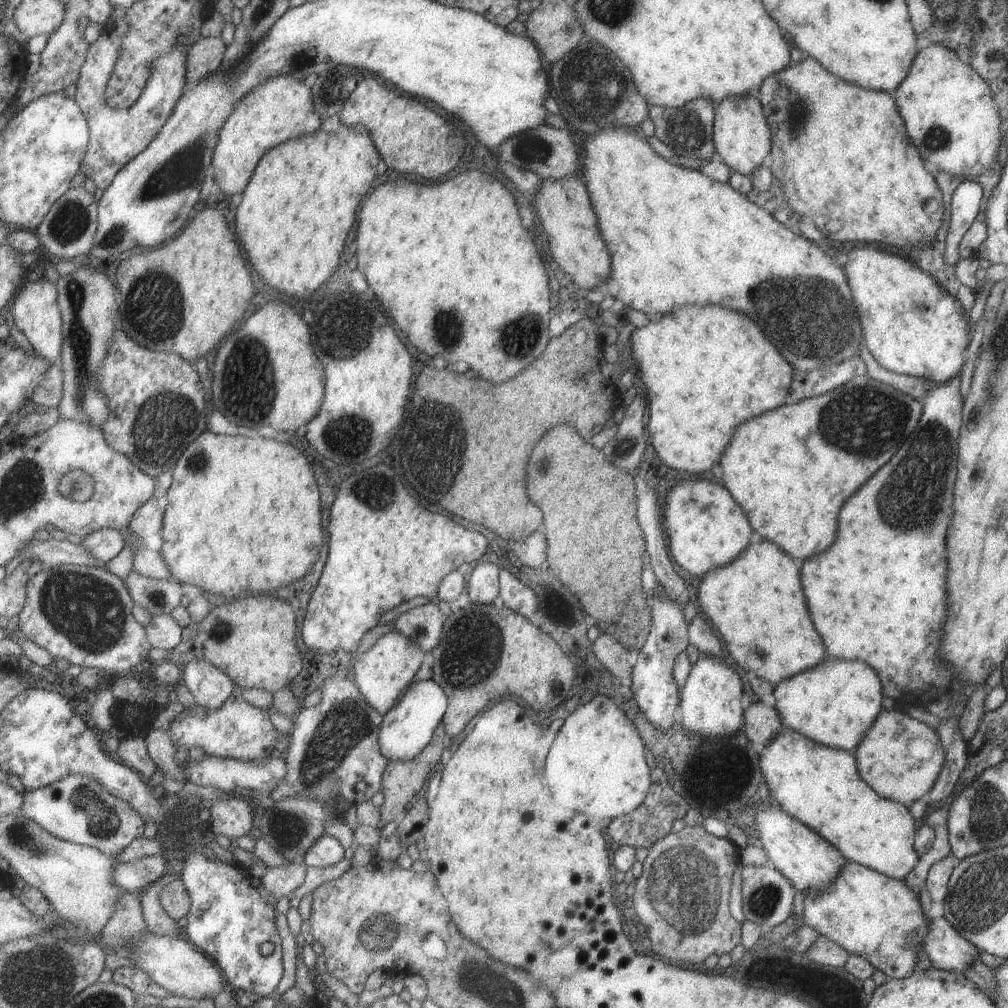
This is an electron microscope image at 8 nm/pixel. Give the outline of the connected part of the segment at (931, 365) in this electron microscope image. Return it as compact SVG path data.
M855 246L847 252L847 262L842 266L844 270L847 284L851 288L851 294L853 294L854 307L860 322L862 330L862 338L865 340L867 350L873 356L874 360L885 368L885 370L891 370L899 374L909 374L909 376L922 376L933 381L934 384L944 383L948 378L956 375L960 372L961 365L964 363L965 356L961 355L963 349L969 343L969 326L967 325L969 314L965 313L961 303L951 296L928 272L921 270L915 264L905 260L905 258L898 255L891 254L891 252L883 252L883 250L877 250L877 248L871 248L871 246Z

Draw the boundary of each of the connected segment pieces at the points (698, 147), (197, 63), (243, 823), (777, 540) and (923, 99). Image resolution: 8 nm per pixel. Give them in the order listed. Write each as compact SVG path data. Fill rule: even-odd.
M700 96L688 100L680 107L651 105L648 107L648 117L654 124L654 136L670 148L675 155L681 159L691 157L709 161L715 158L714 144L711 140L714 109L715 104L711 99Z
M203 37L188 50L188 82L199 82L216 73L225 60L223 38Z
M243 796L222 797L210 808L209 825L214 835L226 835L229 838L239 838L255 830L253 828L253 805Z
M867 376L853 378L823 396L801 400L791 406L775 407L741 422L739 428L735 428L729 446L718 460L722 485L743 508L751 528L759 536L771 540L795 560L811 558L835 540L839 506L877 468L881 468L893 452L897 452L903 438L913 432L922 410L923 405L918 399L880 381L869 380Z
M929 45L919 49L903 80L894 90L894 101L897 112L907 128L907 136L911 144L917 148L924 164L930 169L941 169L951 175L961 175L971 179L972 176L988 169L997 160L997 147L1003 139L1000 131L1000 118L992 106L992 94L987 83L959 58L951 49L945 46Z

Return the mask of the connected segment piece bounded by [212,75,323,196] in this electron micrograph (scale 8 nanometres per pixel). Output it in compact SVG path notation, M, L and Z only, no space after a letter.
M281 75L255 87L237 105L237 110L220 132L212 174L217 189L229 196L243 196L261 159L272 148L305 134L315 134L321 130L321 124L323 121L314 105L311 82Z

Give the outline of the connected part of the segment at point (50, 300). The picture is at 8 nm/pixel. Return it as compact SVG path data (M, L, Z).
M39 277L32 283L27 279L24 287L18 292L10 305L10 311L17 328L29 340L35 353L43 355L50 363L59 362L64 351L64 316L60 307L60 296L57 283Z

